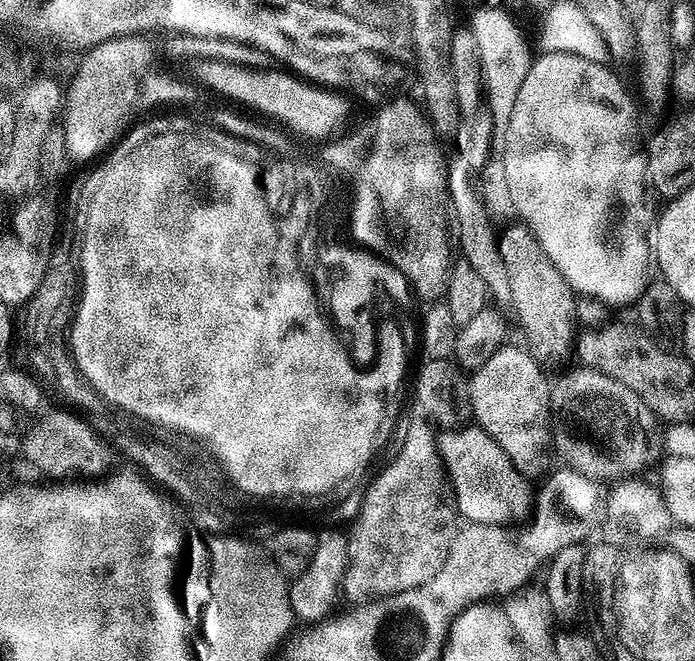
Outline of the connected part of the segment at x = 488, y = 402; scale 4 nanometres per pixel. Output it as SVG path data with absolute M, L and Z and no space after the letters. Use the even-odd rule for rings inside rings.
M505 343L481 368L471 373L468 392L472 398L472 414L475 423L506 450L510 462L514 462L519 472L529 478L543 477L553 467L552 452L554 456L550 380L540 369L541 361L527 347L519 348L512 343Z

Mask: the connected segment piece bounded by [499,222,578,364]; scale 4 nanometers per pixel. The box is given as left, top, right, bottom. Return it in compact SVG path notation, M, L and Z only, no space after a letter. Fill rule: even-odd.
M519 223L511 228L509 236L499 237L500 253L504 255L504 264L508 267L511 280L511 297L516 302L516 312L528 334L527 343L531 351L541 361L560 364L574 352L578 335L578 296L548 255L537 233L527 223Z

